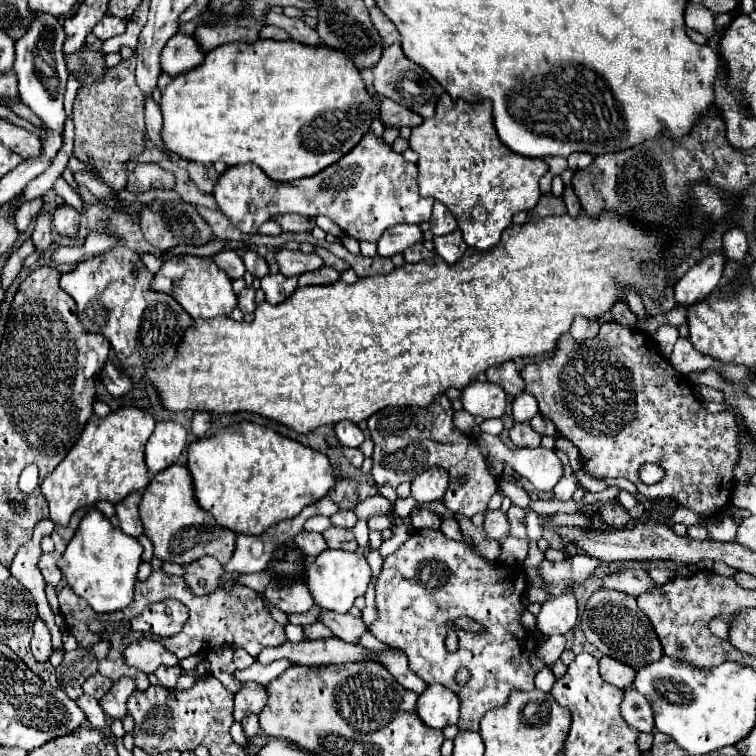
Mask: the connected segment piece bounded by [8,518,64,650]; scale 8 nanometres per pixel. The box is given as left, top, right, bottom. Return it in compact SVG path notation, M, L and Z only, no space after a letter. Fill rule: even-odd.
M44 518L42 522L38 522L36 528L34 528L34 534L32 534L32 538L30 538L30 542L26 542L26 544L16 552L16 556L14 556L14 560L12 560L12 564L10 564L8 570L10 570L10 574L12 574L16 580L20 580L20 582L30 590L30 594L34 596L34 600L36 600L36 604L38 604L38 616L46 620L46 624L48 624L48 628L50 629L53 648L64 650L62 633L55 624L52 608L50 608L50 604L48 604L48 600L46 600L46 594L44 594L46 582L44 582L44 578L42 578L42 574L40 574L40 570L38 570L38 558L40 558L40 554L42 554L42 550L40 550L40 540L42 540L42 536L52 534L52 530L54 530L54 522L52 522L50 518Z

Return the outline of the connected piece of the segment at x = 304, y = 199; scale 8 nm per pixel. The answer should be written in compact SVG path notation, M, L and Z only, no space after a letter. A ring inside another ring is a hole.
M370 132L354 146L354 150L350 150L350 154L342 156L340 162L322 170L322 174L300 178L296 182L274 182L254 164L230 166L216 180L212 196L226 218L244 234L256 234L274 214L302 214L308 218L322 214L352 238L376 242L388 226L400 222L422 224L430 220L434 198L422 198L418 194L416 174L416 164L394 154L382 138L376 138ZM340 170L346 170L346 186L332 186L330 178Z

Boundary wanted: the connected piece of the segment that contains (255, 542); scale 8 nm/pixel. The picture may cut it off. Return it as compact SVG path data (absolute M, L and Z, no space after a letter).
M322 498L322 500L314 502L314 504L310 504L308 508L304 508L298 516L294 516L294 518L290 518L290 520L286 520L286 522L280 522L278 526L270 528L264 536L238 534L234 556L232 556L232 560L230 560L228 564L224 564L224 570L226 570L226 572L236 572L236 574L240 574L240 576L266 570L268 564L270 564L270 560L272 560L272 556L274 556L274 550L278 550L278 548L282 548L286 542L290 542L290 540L292 540L292 538L302 530L302 524L304 524L308 518L318 516L318 514L320 514L320 516L332 516L332 514L338 512L338 510L340 510L340 508L334 506L334 502L330 502L330 498Z

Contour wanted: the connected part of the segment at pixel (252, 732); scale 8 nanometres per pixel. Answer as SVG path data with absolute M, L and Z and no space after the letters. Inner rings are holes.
M246 716L246 718L242 720L242 728L244 728L244 734L246 734L248 738L256 736L256 734L260 732L260 724L258 724L258 716Z

